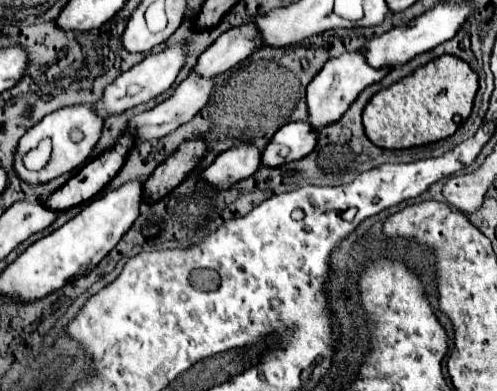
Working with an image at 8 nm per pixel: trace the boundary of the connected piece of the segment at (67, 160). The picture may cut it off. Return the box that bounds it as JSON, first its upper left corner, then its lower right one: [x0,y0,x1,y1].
[13,104,103,184]

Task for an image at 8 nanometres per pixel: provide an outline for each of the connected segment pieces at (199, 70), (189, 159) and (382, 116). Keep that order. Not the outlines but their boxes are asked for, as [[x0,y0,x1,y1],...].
[[191,22,259,78],[143,138,207,204],[363,56,477,150]]

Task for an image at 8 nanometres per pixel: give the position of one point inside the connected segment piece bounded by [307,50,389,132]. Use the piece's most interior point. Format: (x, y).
(334, 89)

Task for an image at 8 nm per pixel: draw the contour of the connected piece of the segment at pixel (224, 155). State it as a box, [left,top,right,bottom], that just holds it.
[199,144,261,190]

